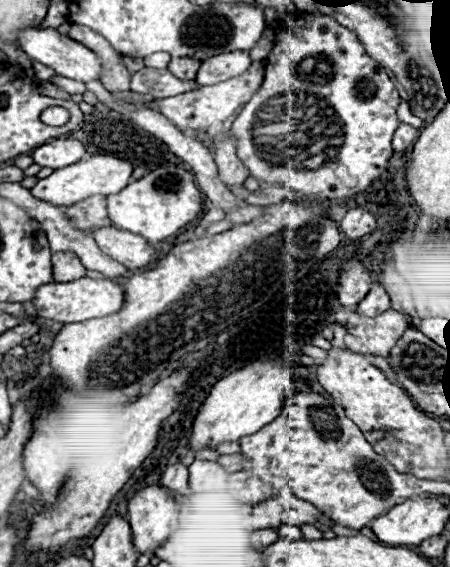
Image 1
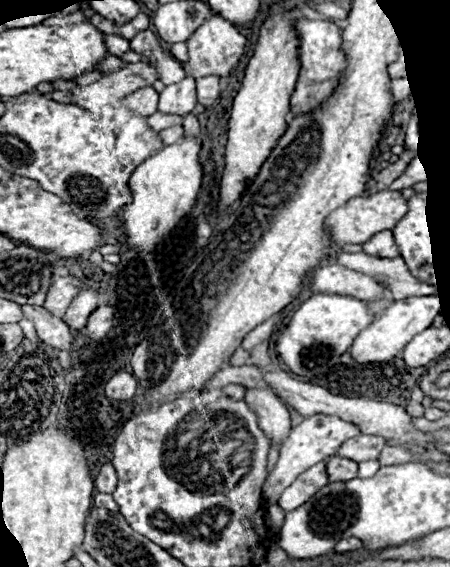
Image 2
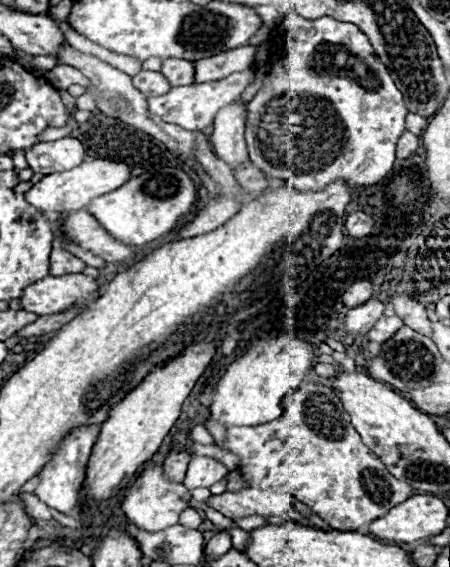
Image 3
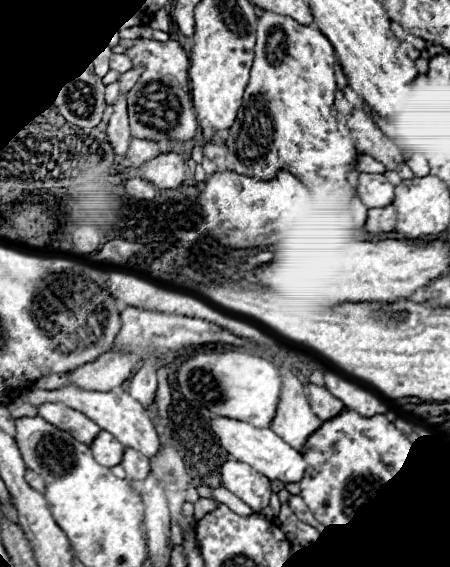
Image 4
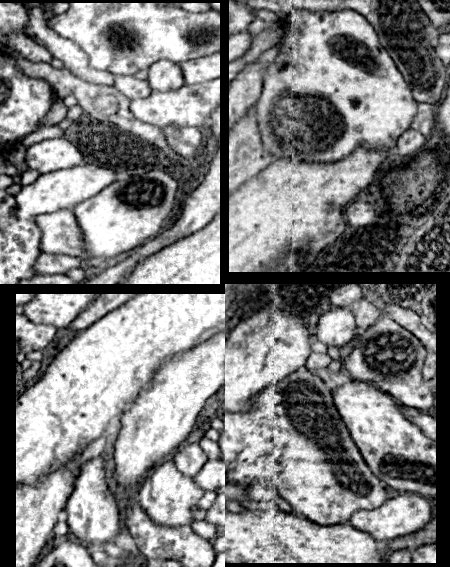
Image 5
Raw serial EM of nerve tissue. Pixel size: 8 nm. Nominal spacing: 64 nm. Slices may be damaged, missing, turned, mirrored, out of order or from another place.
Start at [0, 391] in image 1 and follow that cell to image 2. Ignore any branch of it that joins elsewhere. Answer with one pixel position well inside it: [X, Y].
[400, 88]

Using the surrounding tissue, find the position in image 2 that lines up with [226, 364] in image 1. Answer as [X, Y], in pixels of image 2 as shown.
[196, 208]

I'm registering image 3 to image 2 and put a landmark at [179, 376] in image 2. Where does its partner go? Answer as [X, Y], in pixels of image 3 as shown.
[300, 213]

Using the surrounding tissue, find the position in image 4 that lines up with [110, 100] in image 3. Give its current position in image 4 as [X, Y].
[170, 479]

